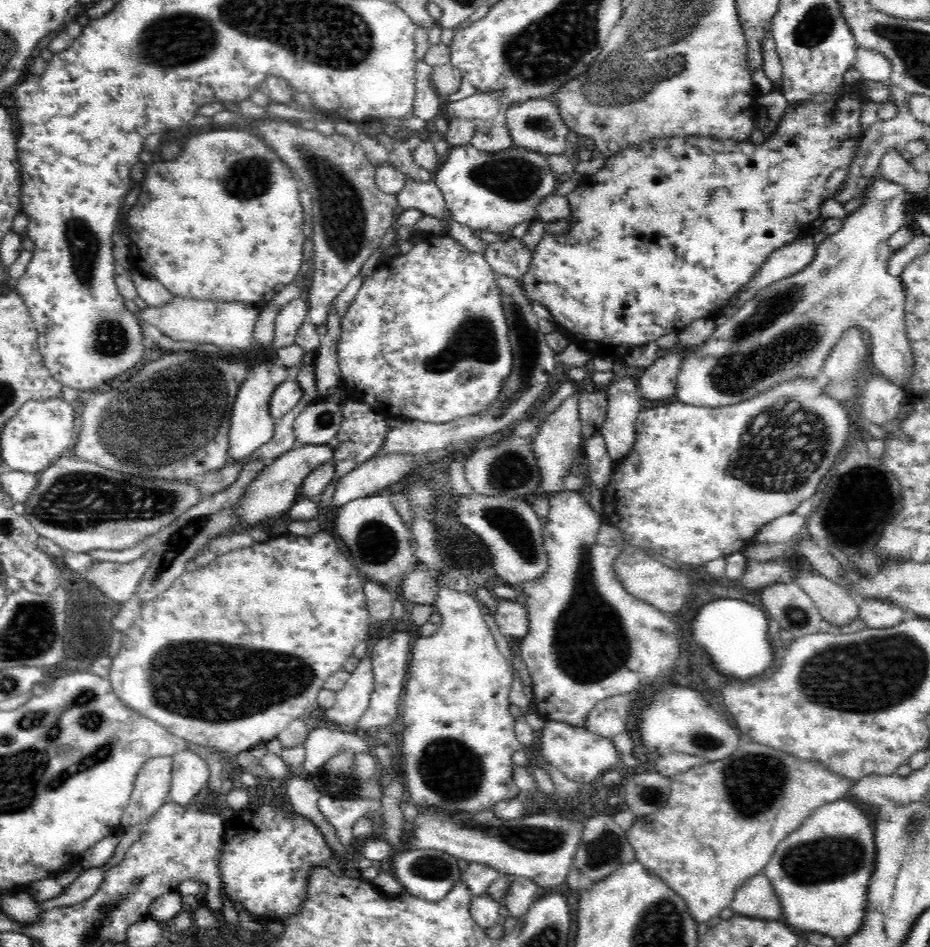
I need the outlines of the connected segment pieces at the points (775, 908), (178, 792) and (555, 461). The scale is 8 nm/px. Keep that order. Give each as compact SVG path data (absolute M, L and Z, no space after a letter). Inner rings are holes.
M763 872L755 874L736 891L731 909L752 919L778 920L782 906L772 883Z
M181 750L173 758L173 772L169 796L176 804L187 806L204 785L210 776L207 762L200 758L195 751Z
M578 392L560 403L541 424L538 434L533 438L532 449L541 474L541 489L552 496L566 492L564 478L570 474L572 461L582 451L582 423L578 412Z

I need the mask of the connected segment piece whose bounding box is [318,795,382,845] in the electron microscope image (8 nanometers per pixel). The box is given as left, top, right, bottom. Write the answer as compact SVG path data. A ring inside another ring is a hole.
M321 795L318 798L318 809L332 823L343 845L354 842L354 824L370 810L380 812L382 801L380 799L334 798L330 795Z

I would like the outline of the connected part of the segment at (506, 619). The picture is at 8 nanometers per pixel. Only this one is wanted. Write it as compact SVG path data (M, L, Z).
M510 600L498 602L494 616L498 629L504 637L523 638L528 634L528 609L524 604L516 604Z

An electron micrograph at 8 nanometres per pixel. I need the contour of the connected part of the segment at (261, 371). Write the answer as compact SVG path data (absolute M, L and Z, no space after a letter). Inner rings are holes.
M276 361L258 363L251 367L248 376L240 384L232 410L229 432L230 450L228 451L234 461L250 456L255 450L270 442L273 437L276 421L270 414L270 400L274 390L288 378L288 370L288 367Z

